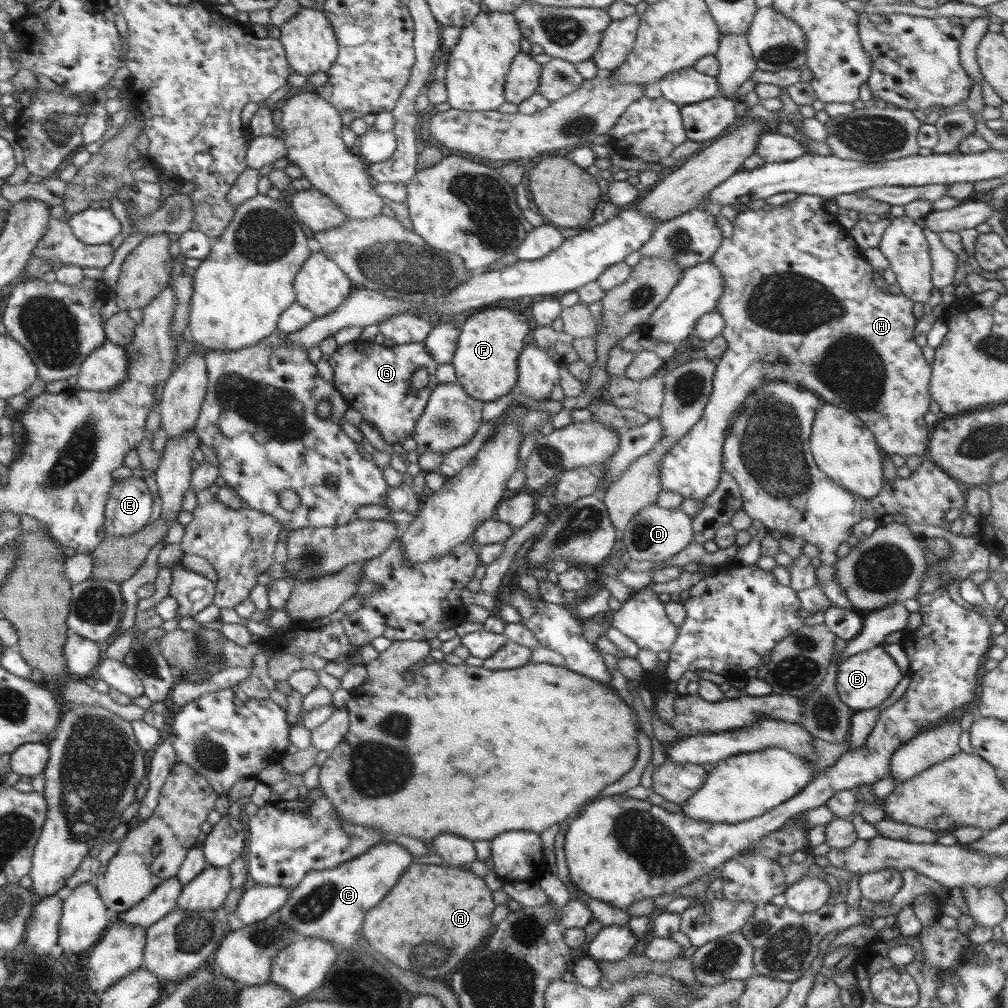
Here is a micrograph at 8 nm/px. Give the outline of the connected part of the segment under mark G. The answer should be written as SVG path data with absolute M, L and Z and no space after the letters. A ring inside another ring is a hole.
M360 338L338 347L329 356L328 362L334 372L332 382L335 390L340 392L344 402L357 410L364 421L372 423L382 433L382 439L393 446L403 444L422 416L429 396L439 384L435 376L437 362L426 352L423 343L395 344L391 348L382 344L362 341ZM419 368L426 368L429 382L421 390L412 388L412 375Z

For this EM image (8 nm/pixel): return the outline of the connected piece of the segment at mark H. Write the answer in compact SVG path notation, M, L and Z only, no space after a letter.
M799 194L794 201L786 205L773 206L773 208L768 208L768 211L749 207L745 211L736 214L732 236L730 238L723 237L721 245L716 249L714 255L709 258L709 262L721 273L722 282L724 282L722 295L716 303L716 311L724 318L724 329L722 329L721 335L728 342L728 347L726 347L724 355L720 357L720 361L716 364L716 371L714 371L714 378L712 378L712 393L710 393L708 403L704 407L702 417L688 430L688 434L682 436L680 440L672 445L672 449L668 453L662 455L659 461L658 471L661 491L676 492L683 500L704 501L716 489L722 468L723 442L728 428L730 428L731 420L742 410L742 404L746 402L747 395L752 393L752 390L760 388L766 380L782 380L786 384L806 389L818 395L823 401L838 406L838 408L844 408L844 410L852 412L872 431L877 445L885 456L898 454L904 459L907 459L908 456L927 458L928 442L932 429L924 421L924 414L929 411L928 407L932 402L932 396L928 392L932 368L922 355L921 346L914 340L914 327L917 322L912 311L914 302L905 294L893 295L882 292L874 285L872 281L873 267L868 264L863 256L863 251L858 248L849 231L844 230L843 226L840 225L837 215L831 214L822 207L823 201L821 197L816 195Z

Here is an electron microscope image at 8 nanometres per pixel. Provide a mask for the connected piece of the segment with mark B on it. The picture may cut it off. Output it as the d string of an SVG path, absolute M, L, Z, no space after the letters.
M879 645L854 656L848 656L838 664L836 675L836 692L839 699L849 706L853 712L868 708L878 708L902 679L905 672L896 664L896 661Z

